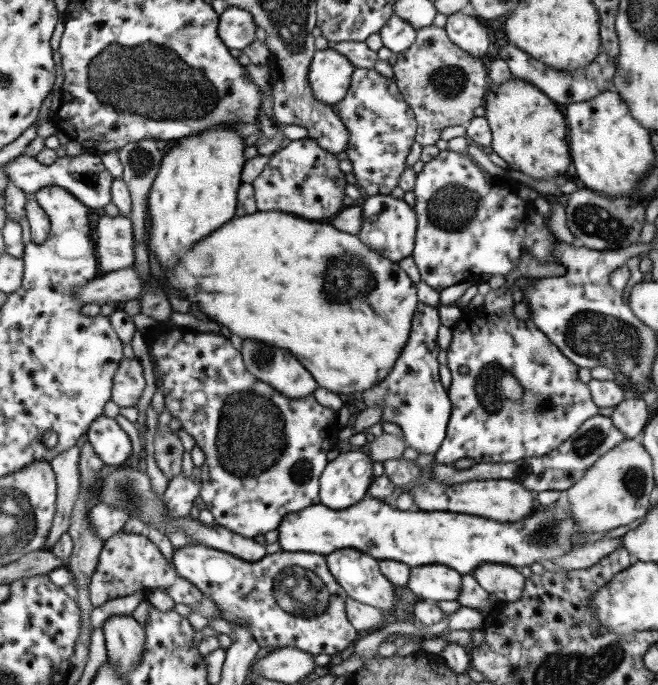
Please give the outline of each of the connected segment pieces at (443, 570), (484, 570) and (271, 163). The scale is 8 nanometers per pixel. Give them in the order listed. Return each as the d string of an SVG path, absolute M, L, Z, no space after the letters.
M421 565L410 569L406 586L418 600L435 603L439 600L457 600L461 576L447 566Z
M487 562L470 573L485 592L493 594L497 601L515 602L522 593L524 578L514 567Z
M309 137L289 141L270 156L263 170L250 182L254 189L255 208L259 212L277 210L318 222L336 215L343 209L341 204L347 181L335 156Z

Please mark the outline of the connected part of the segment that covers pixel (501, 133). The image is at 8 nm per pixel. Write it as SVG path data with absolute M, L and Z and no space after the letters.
M510 75L507 81L489 84L482 107L491 133L487 150L498 162L506 161L512 176L525 173L527 177L547 179L571 174L568 130L562 107L557 108L537 87Z

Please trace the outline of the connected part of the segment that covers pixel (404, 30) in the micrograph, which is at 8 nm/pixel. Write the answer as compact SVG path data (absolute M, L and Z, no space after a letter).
M391 15L379 28L377 34L384 48L397 54L406 50L414 41L416 30L405 19Z

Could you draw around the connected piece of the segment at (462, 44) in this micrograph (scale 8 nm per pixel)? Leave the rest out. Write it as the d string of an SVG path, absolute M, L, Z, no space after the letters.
M460 12L446 15L443 30L455 46L472 58L487 60L491 56L491 40L488 39L485 27L479 24L476 17Z

